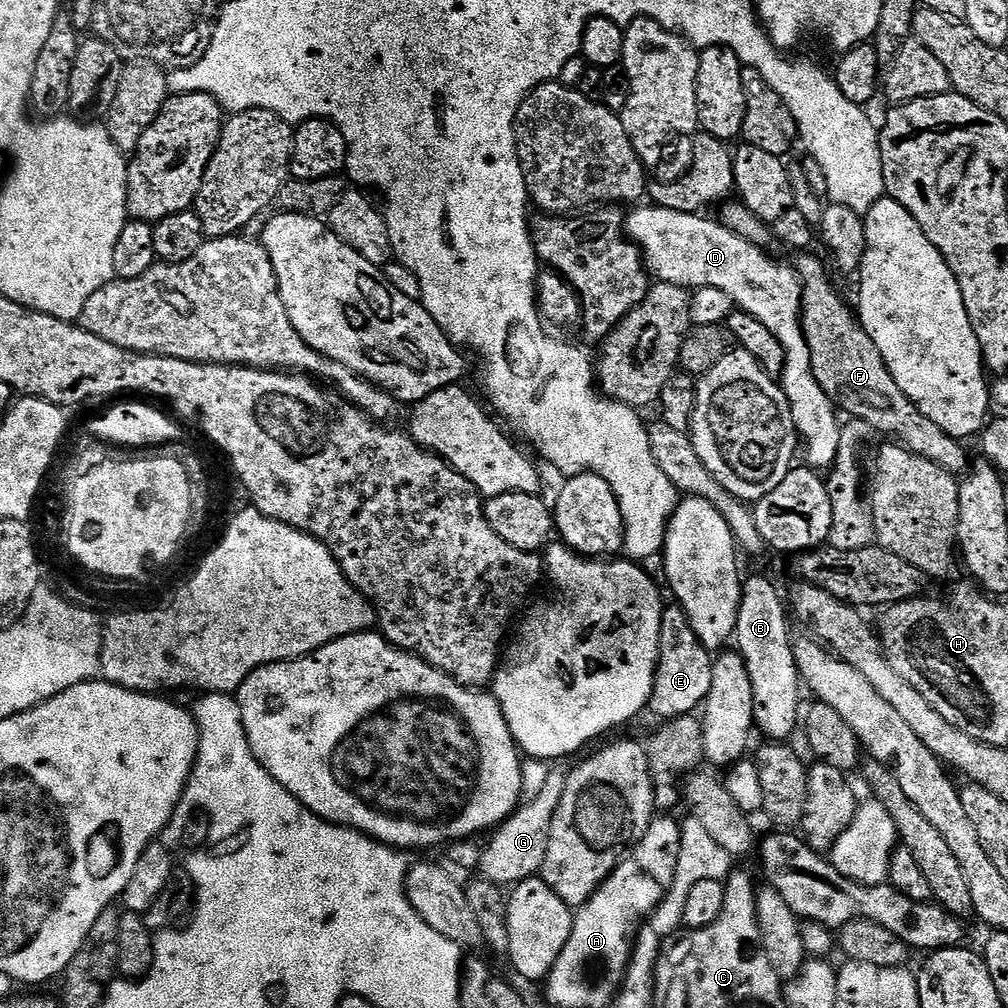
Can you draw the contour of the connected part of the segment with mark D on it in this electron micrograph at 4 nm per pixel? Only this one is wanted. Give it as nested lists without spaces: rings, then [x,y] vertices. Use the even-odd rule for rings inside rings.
[[[655,206],[640,208],[637,212],[628,212],[626,216],[626,231],[633,244],[640,249],[644,263],[651,275],[661,284],[673,284],[679,288],[697,290],[713,287],[725,291],[733,305],[741,312],[748,312],[758,322],[776,336],[803,336],[800,325],[800,303],[802,290],[799,276],[795,267],[779,264],[768,257],[769,253],[746,238],[734,234],[715,219],[707,220],[707,215],[695,212],[679,212],[666,210]]]

